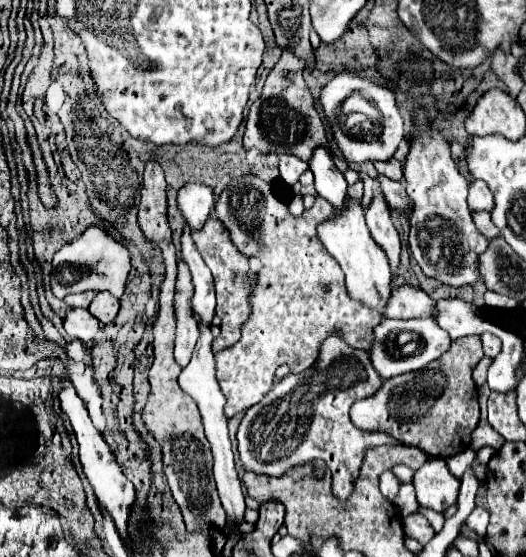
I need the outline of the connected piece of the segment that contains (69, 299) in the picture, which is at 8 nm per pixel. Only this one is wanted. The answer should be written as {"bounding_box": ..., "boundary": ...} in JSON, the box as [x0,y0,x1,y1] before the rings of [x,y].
{"bounding_box":[64,291,94,307],"boundary":[[[86,291],[86,293],[78,293],[78,295],[66,295],[64,303],[68,303],[70,307],[88,307],[94,299],[94,291]]]}

